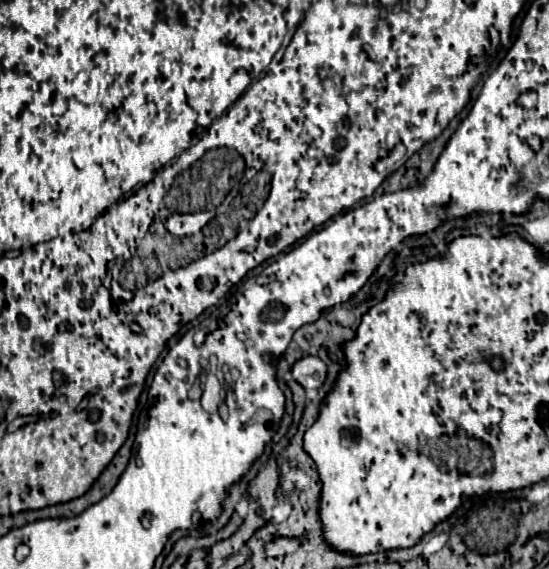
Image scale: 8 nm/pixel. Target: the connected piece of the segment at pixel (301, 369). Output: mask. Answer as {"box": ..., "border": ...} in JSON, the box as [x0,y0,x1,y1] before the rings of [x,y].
{"box":[292,357,326,389],"border":[[[302,357],[292,365],[292,377],[304,389],[318,389],[326,379],[326,365],[318,357]]]}

